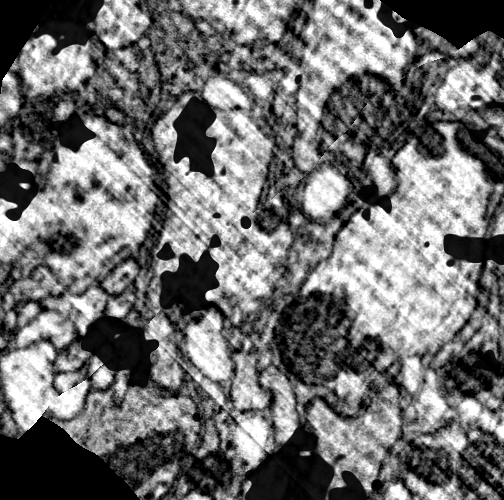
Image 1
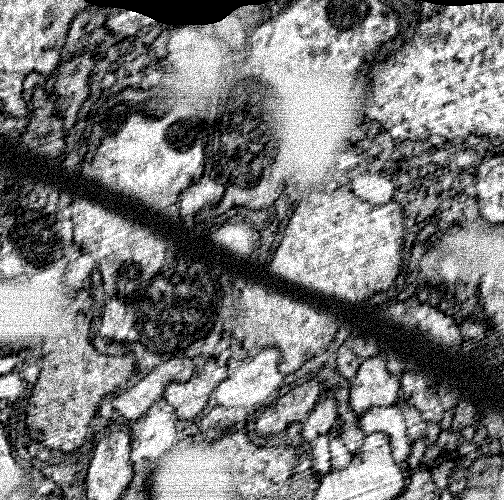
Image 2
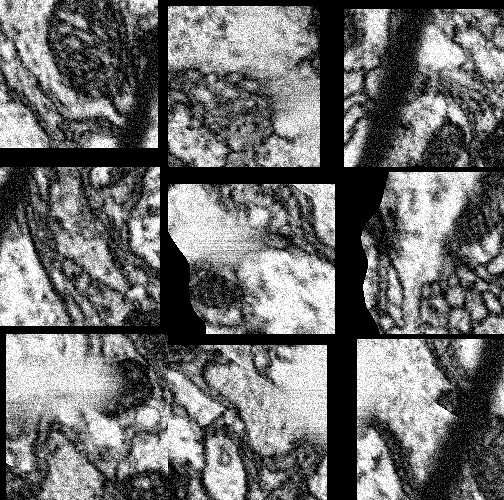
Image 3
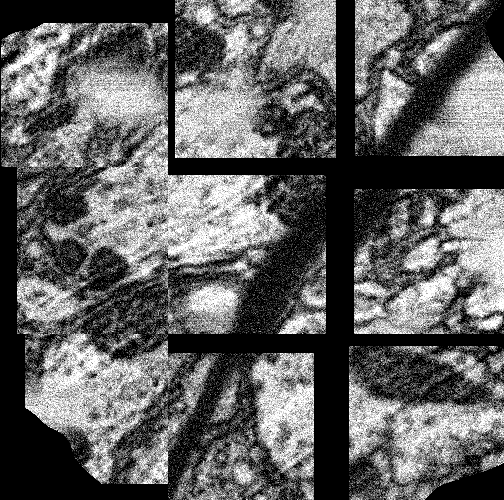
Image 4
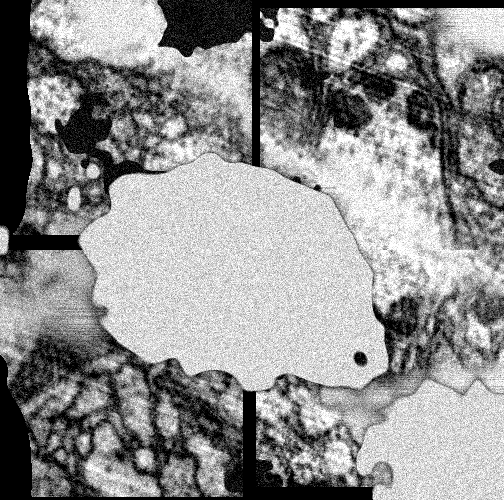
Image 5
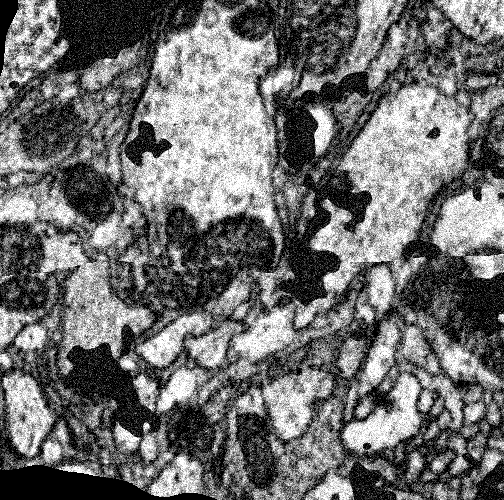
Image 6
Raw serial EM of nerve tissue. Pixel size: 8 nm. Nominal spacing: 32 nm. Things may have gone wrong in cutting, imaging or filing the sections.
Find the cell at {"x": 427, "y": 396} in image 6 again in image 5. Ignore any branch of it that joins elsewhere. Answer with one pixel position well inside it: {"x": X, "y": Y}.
{"x": 84, "y": 444}

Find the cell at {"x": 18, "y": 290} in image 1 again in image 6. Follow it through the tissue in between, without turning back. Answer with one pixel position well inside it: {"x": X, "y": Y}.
{"x": 415, "y": 350}

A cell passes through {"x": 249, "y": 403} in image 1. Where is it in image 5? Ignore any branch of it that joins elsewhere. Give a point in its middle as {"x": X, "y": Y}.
{"x": 316, "y": 420}

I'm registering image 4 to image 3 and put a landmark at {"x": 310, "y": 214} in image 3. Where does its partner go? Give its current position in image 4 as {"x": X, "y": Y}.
{"x": 217, "y": 428}

